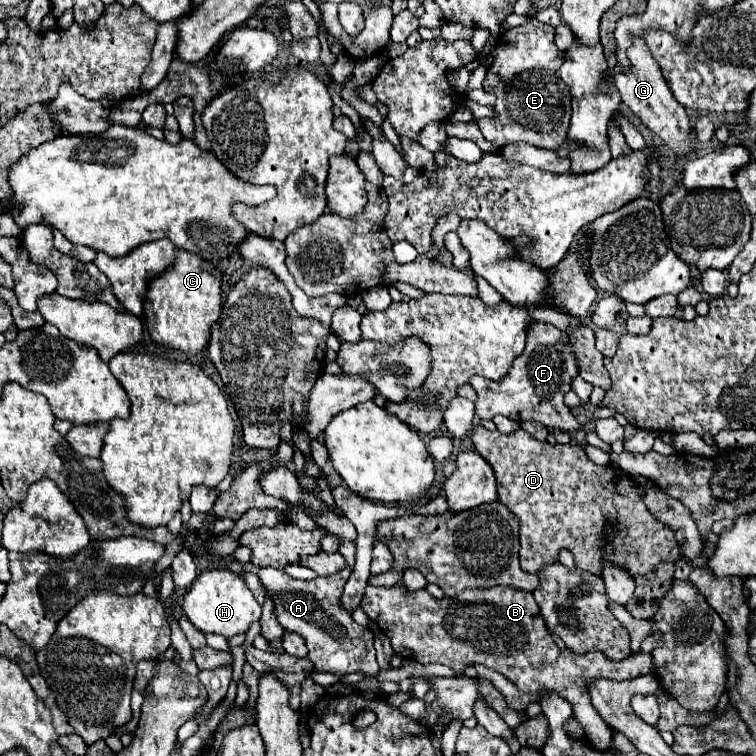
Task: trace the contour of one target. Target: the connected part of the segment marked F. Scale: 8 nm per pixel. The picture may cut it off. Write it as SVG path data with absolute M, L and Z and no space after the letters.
M533 320L527 328L525 352L519 358L515 358L509 374L503 380L493 382L481 376L469 378L469 384L477 394L475 416L479 416L481 420L491 420L497 414L503 414L517 422L537 420L547 428L563 430L561 424L567 420L567 414L575 418L563 402L563 394L571 390L571 378L575 376L575 356L571 354L567 336L553 324Z

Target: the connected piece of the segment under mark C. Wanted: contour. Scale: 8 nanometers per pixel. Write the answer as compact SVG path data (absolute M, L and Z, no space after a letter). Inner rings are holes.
M175 248L175 262L149 280L145 296L145 316L151 338L165 348L181 350L187 356L205 350L211 324L221 314L221 276L223 272L209 260L183 248Z

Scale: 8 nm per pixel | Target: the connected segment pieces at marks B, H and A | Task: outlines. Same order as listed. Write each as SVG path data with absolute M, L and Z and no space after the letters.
M403 582L389 588L367 586L361 608L385 632L393 650L403 658L413 658L419 664L439 662L459 672L471 664L483 664L503 674L521 692L557 692L573 704L575 718L597 750L607 750L613 734L593 708L587 686L597 678L633 680L645 672L653 672L651 654L631 654L615 662L601 652L575 654L571 650L559 650L547 632L533 594L517 588L465 590L453 598L437 600L427 590L409 592Z
M211 570L203 572L191 586L187 596L183 598L183 612L189 622L201 630L211 634L221 634L225 638L245 634L253 622L261 618L261 606L243 582L243 578L231 570Z
M343 540L343 546L339 548L339 552L345 558L345 568L327 578L303 582L275 568L261 568L257 576L275 604L277 622L285 630L297 632L299 636L305 638L309 648L309 660L315 664L315 670L333 672L339 676L351 674L351 672L363 672L365 676L375 676L380 668L375 662L373 632L368 627L363 628L357 622L353 622L351 614L347 614L339 606L339 594L343 594L343 586L355 564L355 544L349 540Z

